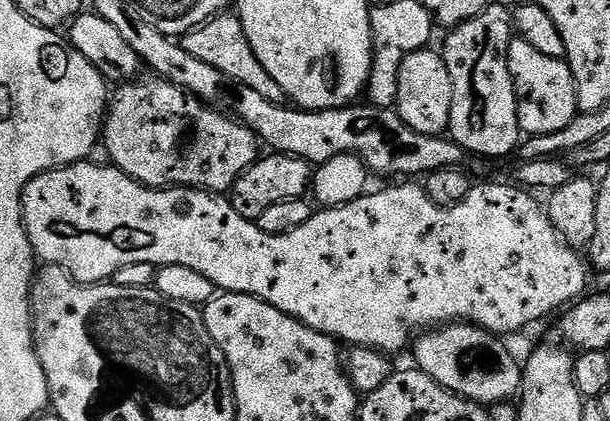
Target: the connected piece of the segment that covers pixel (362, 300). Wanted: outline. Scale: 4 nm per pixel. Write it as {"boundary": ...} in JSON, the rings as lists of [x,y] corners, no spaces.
{"boundary":[[[87,162],[67,164],[64,168],[55,168],[49,172],[42,172],[35,176],[24,188],[24,229],[32,243],[32,251],[37,257],[44,259],[45,265],[53,264],[66,270],[80,284],[102,284],[111,281],[122,266],[135,264],[169,264],[170,266],[190,266],[190,270],[198,270],[210,282],[214,282],[221,293],[237,292],[264,300],[270,306],[290,314],[295,320],[301,320],[306,326],[318,330],[322,334],[331,336],[337,342],[348,346],[360,345],[364,348],[374,348],[379,352],[395,354],[400,352],[417,334],[425,330],[435,329],[453,322],[477,324],[487,332],[505,334],[516,332],[551,312],[559,313],[565,306],[579,301],[585,295],[584,287],[588,284],[589,265],[585,257],[572,245],[567,244],[558,234],[556,227],[549,218],[545,205],[535,200],[531,191],[508,184],[480,184],[477,183],[462,198],[462,202],[451,206],[435,204],[423,187],[416,182],[400,182],[397,188],[384,188],[381,192],[369,191],[358,197],[354,202],[343,204],[337,208],[326,208],[313,211],[310,222],[302,222],[298,230],[290,230],[286,234],[266,234],[260,229],[259,223],[242,218],[238,210],[234,210],[231,199],[227,195],[217,194],[198,188],[148,188],[130,178],[111,163],[106,165],[92,165]]]}

